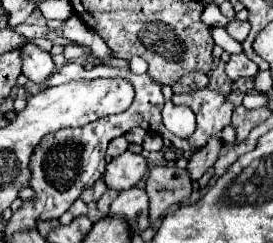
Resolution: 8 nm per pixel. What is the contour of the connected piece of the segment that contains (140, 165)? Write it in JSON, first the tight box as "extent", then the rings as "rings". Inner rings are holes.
{"extent":[103,152,147,192],"rings":[[[125,152],[107,164],[103,182],[107,184],[107,188],[121,192],[137,186],[137,182],[145,176],[145,172],[147,172],[147,160],[141,154]]]}

